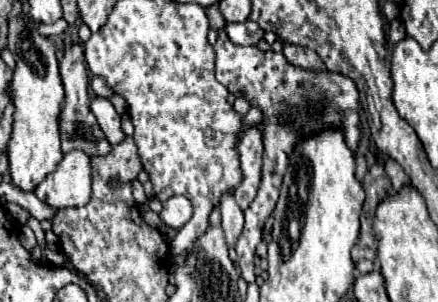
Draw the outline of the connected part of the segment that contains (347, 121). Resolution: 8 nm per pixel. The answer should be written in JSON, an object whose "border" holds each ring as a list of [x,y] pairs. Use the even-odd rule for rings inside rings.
{"border":[[[224,29],[218,31],[214,53],[216,53],[216,79],[220,83],[236,83],[242,97],[246,97],[246,101],[250,101],[252,107],[258,107],[262,111],[262,121],[258,125],[264,143],[262,183],[256,199],[244,211],[246,223],[236,243],[242,277],[246,281],[254,281],[256,245],[260,243],[262,227],[278,201],[282,177],[290,163],[290,153],[294,151],[296,141],[304,141],[306,137],[312,137],[314,133],[322,133],[326,129],[340,129],[346,137],[346,145],[352,151],[356,151],[360,141],[360,93],[356,89],[356,83],[342,73],[302,69],[290,65],[284,53],[260,51],[256,45],[250,47],[234,45],[224,33]]]}

